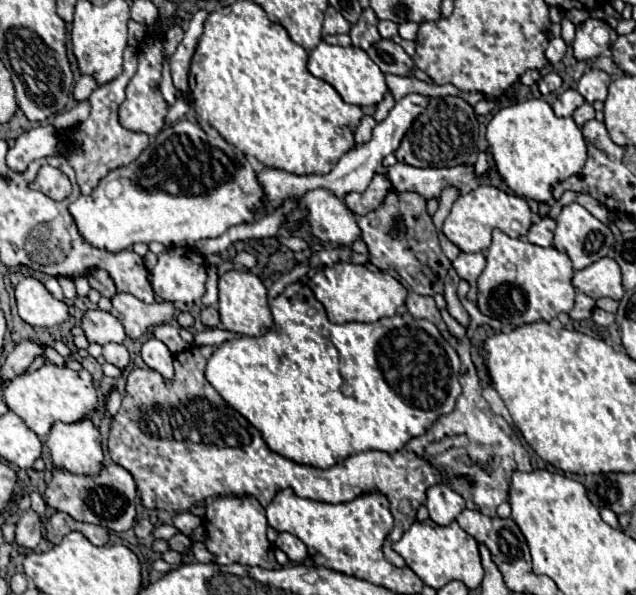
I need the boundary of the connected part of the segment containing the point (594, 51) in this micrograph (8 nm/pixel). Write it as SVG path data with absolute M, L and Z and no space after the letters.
M588 17L584 23L580 23L580 25L576 27L576 39L574 39L574 43L572 43L574 57L576 57L578 61L582 61L582 59L584 59L584 61L586 61L586 59L594 59L594 57L602 55L602 51L606 49L606 47L594 43L594 39L592 39L592 31L594 31L596 27L606 27L606 29L608 29L608 33L610 33L610 43L614 43L614 41L618 39L616 29L612 29L606 21Z

